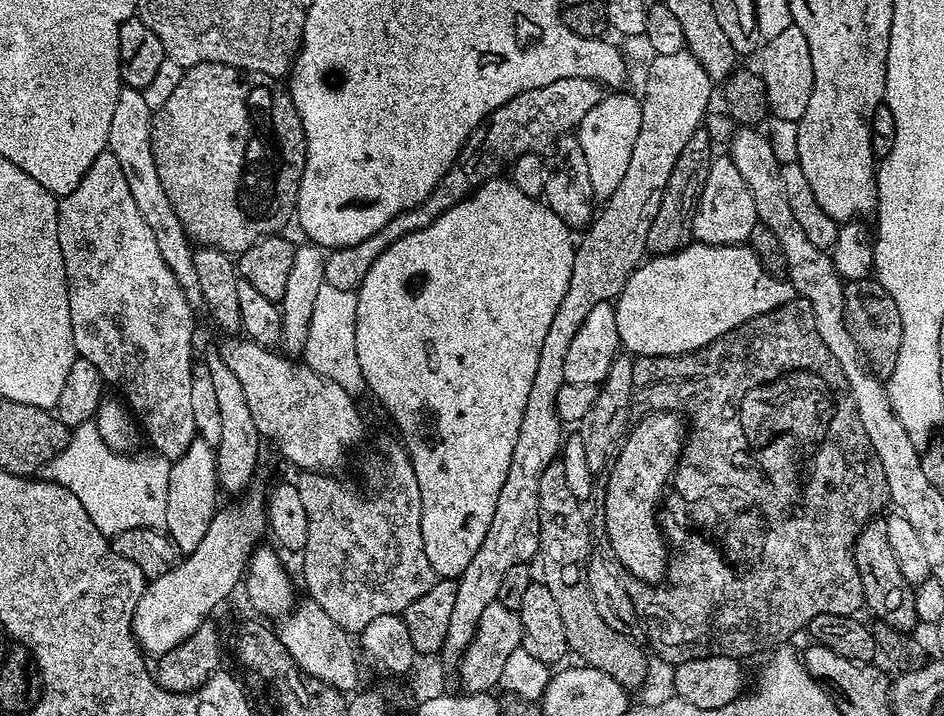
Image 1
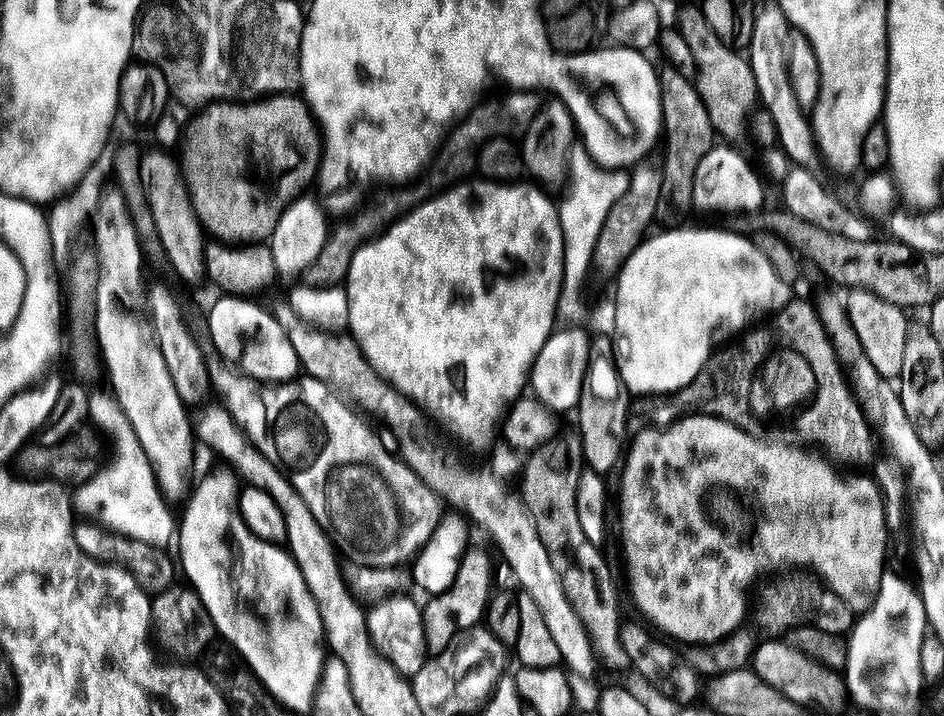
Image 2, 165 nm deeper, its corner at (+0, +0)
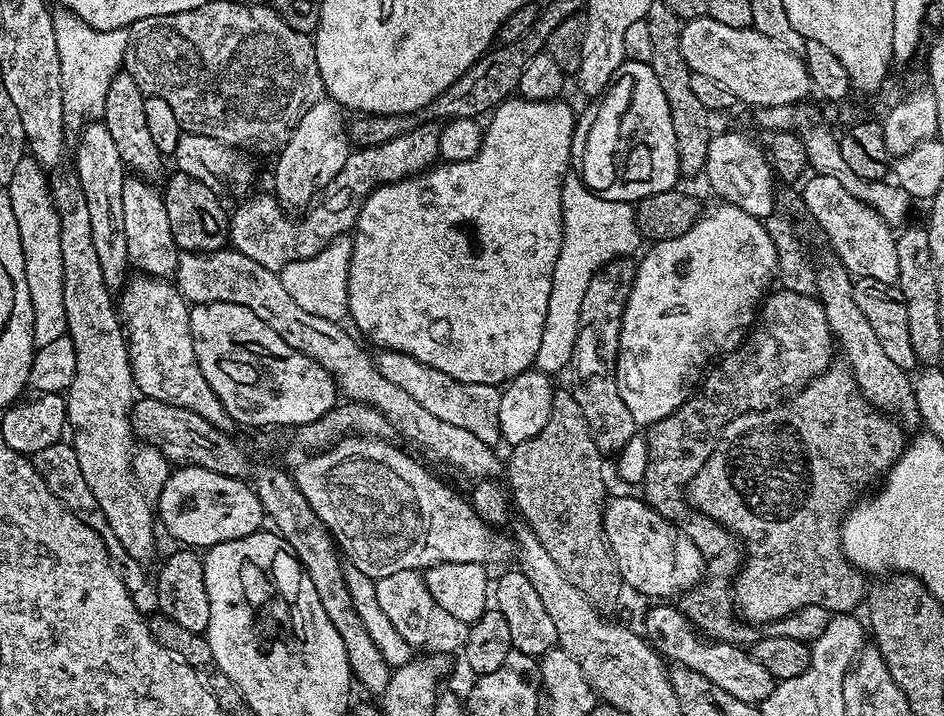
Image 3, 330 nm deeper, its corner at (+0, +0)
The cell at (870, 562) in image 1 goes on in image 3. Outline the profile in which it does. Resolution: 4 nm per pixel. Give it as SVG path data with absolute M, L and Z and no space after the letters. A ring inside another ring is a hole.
M828 367L822 375L815 376L809 384L804 385L799 392L787 397L783 402L765 408L762 412L748 412L729 422L720 439L716 441L714 454L710 454L710 458L706 458L706 466L702 466L702 470L698 470L698 474L688 483L686 489L688 503L702 514L714 518L714 522L729 529L742 545L744 557L730 591L740 619L753 626L771 624L773 620L781 620L783 616L789 616L791 612L796 612L806 606L822 606L829 614L852 614L857 611L855 608L859 604L861 607L866 600L865 573L858 571L845 558L840 545L840 525L848 515L849 508L857 503L858 497L861 495L861 493L859 494L860 488L866 487L867 484L875 485L904 453L906 432L893 417L881 412L879 408L873 408L867 398L860 393L860 387L856 385L856 380L847 367L836 367Z

